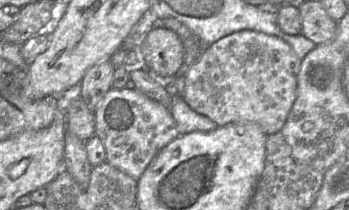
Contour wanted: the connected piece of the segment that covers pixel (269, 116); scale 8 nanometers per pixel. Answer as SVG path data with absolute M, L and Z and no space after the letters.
M255 30L237 31L206 47L201 57L185 72L183 98L194 111L207 116L218 126L252 122L270 135L281 130L296 99L301 60L292 47L277 36Z

